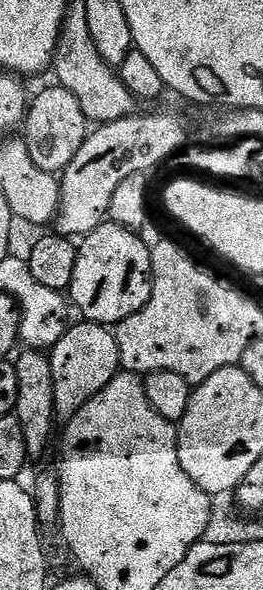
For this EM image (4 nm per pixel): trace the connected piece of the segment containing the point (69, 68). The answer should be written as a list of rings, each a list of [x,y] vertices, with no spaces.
[[[66,17],[57,46],[53,49],[51,70],[52,73],[57,73],[56,85],[71,92],[71,96],[78,101],[79,108],[90,123],[104,124],[120,118],[128,118],[138,109],[138,99],[127,92],[114,67],[107,66],[94,48],[89,33],[85,31],[84,17]]]

